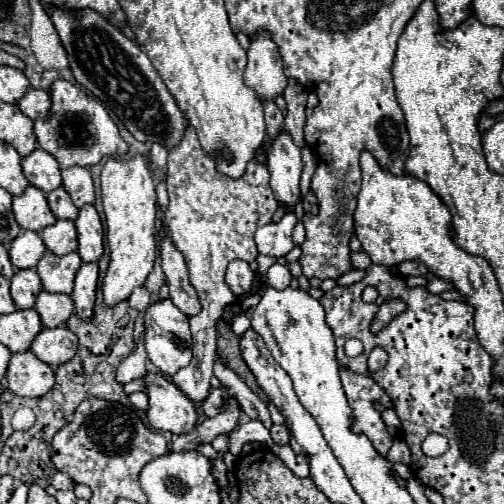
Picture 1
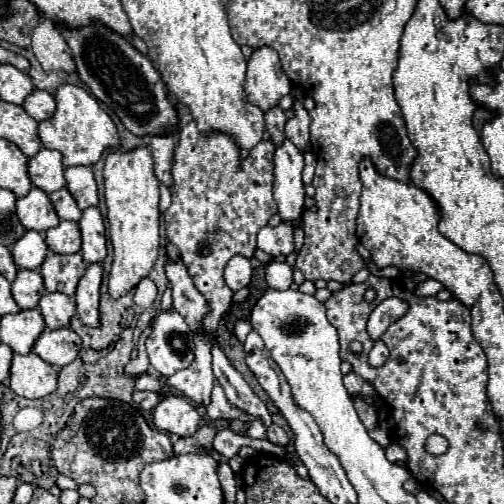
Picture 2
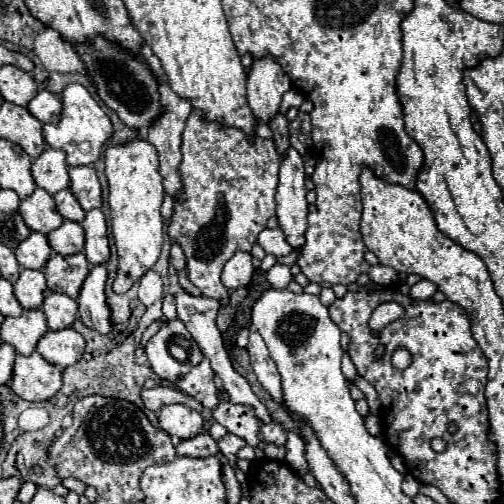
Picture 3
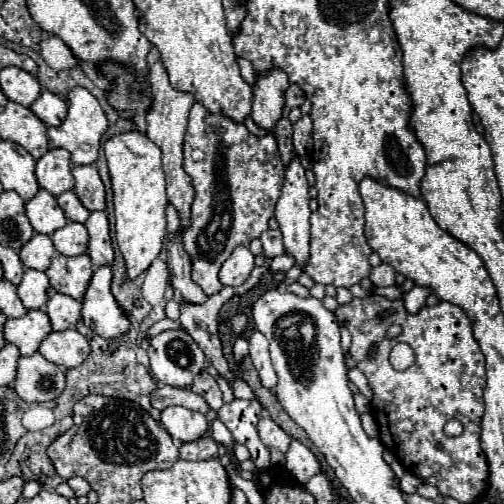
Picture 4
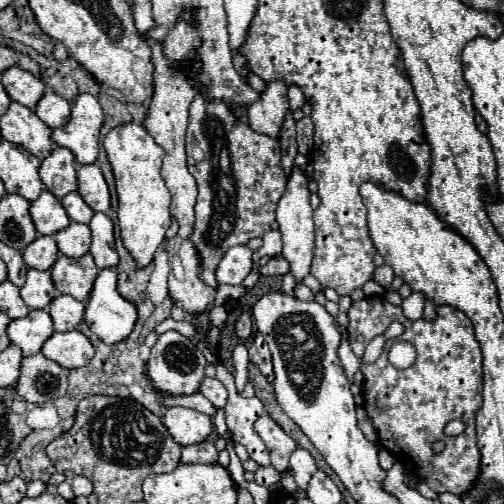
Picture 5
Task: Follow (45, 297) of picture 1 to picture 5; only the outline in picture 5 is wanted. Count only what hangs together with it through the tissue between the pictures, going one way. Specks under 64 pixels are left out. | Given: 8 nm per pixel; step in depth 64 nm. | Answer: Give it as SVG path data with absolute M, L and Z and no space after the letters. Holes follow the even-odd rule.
M60 294L50 302L48 314L52 316L56 332L68 332L68 330L74 330L82 322L84 304L74 300L72 296Z

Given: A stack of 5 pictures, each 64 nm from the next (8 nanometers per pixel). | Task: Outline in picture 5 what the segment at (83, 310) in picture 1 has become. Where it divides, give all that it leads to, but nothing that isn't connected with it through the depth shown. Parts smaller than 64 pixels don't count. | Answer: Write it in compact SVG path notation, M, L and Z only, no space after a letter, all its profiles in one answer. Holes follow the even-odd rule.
M116 268L98 272L84 310L84 322L106 344L116 344L132 332L136 308L118 294Z

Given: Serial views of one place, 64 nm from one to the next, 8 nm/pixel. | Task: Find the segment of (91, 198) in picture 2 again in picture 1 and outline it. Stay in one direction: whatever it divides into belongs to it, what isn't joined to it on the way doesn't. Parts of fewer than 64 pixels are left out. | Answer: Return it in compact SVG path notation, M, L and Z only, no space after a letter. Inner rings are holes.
M82 166L62 170L62 188L68 192L76 208L94 202L94 184L90 172Z

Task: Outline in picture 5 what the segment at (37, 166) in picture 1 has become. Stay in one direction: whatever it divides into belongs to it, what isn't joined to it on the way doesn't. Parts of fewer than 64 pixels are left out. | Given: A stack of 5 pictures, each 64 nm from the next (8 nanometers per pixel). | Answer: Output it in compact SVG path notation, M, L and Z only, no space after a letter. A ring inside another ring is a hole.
M54 148L50 156L42 160L40 180L44 182L46 190L50 190L56 198L62 198L68 192L76 190L78 184L76 184L74 162L76 160L68 148Z

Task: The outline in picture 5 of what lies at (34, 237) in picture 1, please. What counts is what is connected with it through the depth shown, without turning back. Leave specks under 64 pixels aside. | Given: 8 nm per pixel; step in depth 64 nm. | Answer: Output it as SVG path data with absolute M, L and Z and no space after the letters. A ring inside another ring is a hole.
M38 236L32 244L22 250L22 256L28 268L50 270L58 258L58 248L52 236Z

